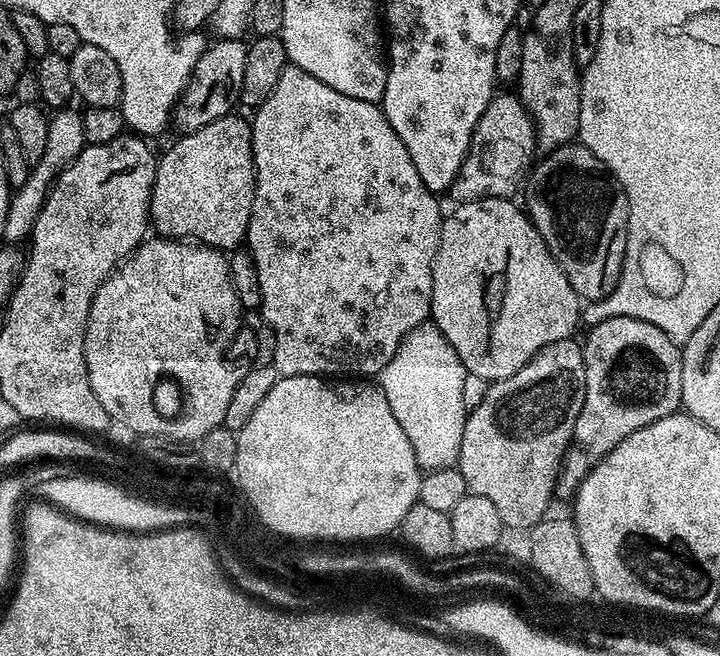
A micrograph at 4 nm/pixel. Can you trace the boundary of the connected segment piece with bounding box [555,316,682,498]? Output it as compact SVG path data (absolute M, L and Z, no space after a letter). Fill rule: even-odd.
M625 316L606 318L591 325L587 331L588 337L582 340L586 366L586 398L576 419L568 451L564 454L564 463L560 466L555 490L557 497L575 497L577 489L594 465L602 458L606 458L606 454L610 454L614 446L630 438L634 430L642 430L642 426L650 426L650 422L658 422L658 418L671 416L681 407L682 358L677 341L671 340L666 333L658 330L658 326L650 326L650 322Z

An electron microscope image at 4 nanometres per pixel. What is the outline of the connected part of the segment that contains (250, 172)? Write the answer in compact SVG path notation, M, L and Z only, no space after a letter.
M229 114L210 122L210 126L202 126L197 132L189 132L181 135L181 140L176 140L164 152L164 157L159 157L156 165L156 177L152 187L152 210L150 213L150 224L153 229L157 228L159 235L164 238L171 238L181 242L191 238L201 245L209 248L219 248L221 250L236 250L245 243L248 234L248 223L252 213L252 203L254 202L254 190L256 189L256 167L252 165L252 125L247 119Z

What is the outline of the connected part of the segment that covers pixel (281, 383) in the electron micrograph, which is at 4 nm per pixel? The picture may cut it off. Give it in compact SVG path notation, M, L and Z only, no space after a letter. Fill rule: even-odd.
M280 376L276 384L270 390L270 394L266 394L258 410L254 410L254 414L250 417L250 422L246 422L246 426L242 426L242 430L237 435L238 454L236 455L236 469L240 472L243 488L248 488L248 497L250 502L256 504L260 516L264 516L264 520L268 520L268 524L273 524L275 528L280 528L280 532L288 532L289 534L298 534L299 536L336 536L340 542L347 540L368 540L371 536L384 536L387 532L395 533L399 529L402 518L406 518L406 510L410 510L420 499L420 482L422 479L422 469L420 463L416 461L414 454L414 446L410 446L410 438L406 438L406 430L402 430L402 426L398 426L398 418L394 418L394 410L390 410L390 402L386 402L386 394L379 386L372 382L348 382L352 384L336 384L340 382L329 382L327 379L319 376Z

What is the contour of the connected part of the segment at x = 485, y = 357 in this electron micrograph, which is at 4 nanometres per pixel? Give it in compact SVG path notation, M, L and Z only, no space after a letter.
M491 196L481 200L466 200L457 203L456 209L449 216L447 213L443 217L440 225L438 254L432 264L431 323L435 324L436 329L444 335L446 342L450 342L450 346L454 346L454 354L458 354L458 358L462 358L465 373L478 374L478 378L489 382L505 380L514 374L518 374L518 370L522 370L522 366L526 366L526 362L530 362L530 358L534 358L534 354L538 354L554 342L569 339L573 335L572 331L575 330L576 323L579 325L582 320L582 301L579 294L574 290L574 286L570 286L562 266L558 266L558 262L550 254L542 234L538 234L538 230L532 225L527 211L519 203L516 203L517 205L512 203L516 202L502 196Z

